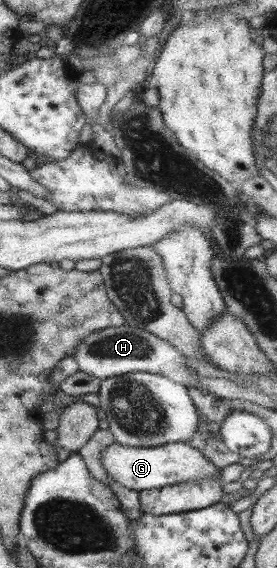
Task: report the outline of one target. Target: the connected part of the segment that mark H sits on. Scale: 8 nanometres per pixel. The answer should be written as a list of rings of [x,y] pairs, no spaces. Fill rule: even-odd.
[[[126,323],[85,335],[82,343],[76,347],[73,357],[78,362],[79,371],[100,381],[126,374],[149,372],[165,376],[188,389],[196,386],[197,373],[186,365],[186,359],[176,350],[176,347],[145,329],[130,327]]]

